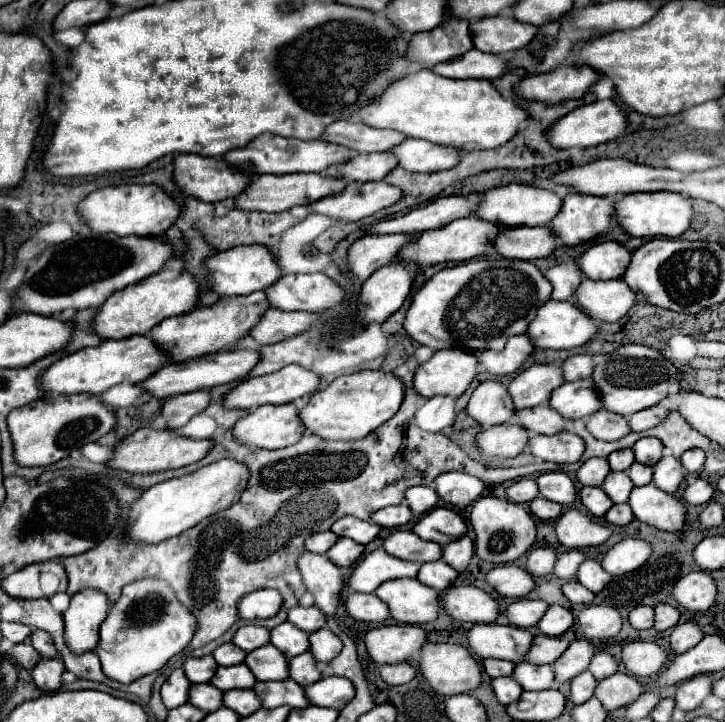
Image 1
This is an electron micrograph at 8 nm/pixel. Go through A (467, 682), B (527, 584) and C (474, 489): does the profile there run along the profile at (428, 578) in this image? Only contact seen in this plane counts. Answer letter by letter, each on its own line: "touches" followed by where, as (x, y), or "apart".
A: apart
B: apart
C: apart

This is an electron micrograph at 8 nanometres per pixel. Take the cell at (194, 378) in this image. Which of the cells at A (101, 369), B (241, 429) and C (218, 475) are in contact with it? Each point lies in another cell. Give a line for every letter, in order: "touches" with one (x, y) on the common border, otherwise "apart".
A: touches (153, 372)
B: apart
C: apart

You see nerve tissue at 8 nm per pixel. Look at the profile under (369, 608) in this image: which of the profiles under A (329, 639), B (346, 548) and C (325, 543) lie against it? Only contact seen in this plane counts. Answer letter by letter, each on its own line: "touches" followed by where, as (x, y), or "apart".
A: apart
B: apart
C: apart

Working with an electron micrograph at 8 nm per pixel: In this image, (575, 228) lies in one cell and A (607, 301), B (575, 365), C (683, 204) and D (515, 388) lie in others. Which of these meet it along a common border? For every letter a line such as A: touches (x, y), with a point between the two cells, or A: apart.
A: apart
B: apart
C: touches (613, 211)
D: apart

